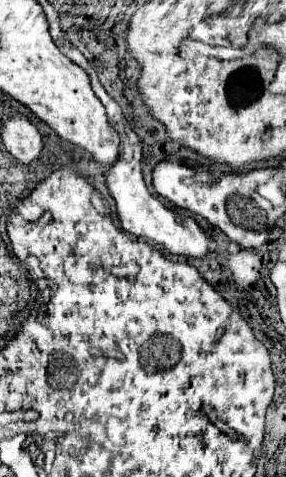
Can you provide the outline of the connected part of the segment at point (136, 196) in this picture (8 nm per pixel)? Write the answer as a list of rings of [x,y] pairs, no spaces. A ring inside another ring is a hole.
[[[89,63],[81,65],[89,79],[91,79],[91,87],[95,91],[95,95],[99,95],[101,103],[105,105],[107,109],[107,117],[109,121],[113,123],[113,127],[119,131],[121,135],[121,147],[119,147],[119,161],[117,165],[113,165],[107,173],[105,173],[105,179],[107,179],[107,187],[109,187],[109,193],[111,197],[115,199],[115,205],[117,205],[117,215],[119,215],[119,223],[123,227],[123,231],[135,235],[135,237],[143,237],[143,239],[149,239],[153,243],[157,243],[159,247],[167,249],[169,253],[173,255],[183,255],[183,257],[193,257],[193,259],[205,259],[207,253],[209,253],[209,245],[211,245],[211,235],[189,215],[183,215],[179,211],[173,211],[173,209],[167,209],[159,199],[155,199],[149,189],[145,187],[145,181],[143,181],[143,173],[141,173],[141,141],[137,137],[137,133],[131,129],[131,125],[127,123],[127,119],[123,117],[123,111],[121,107],[105,93],[103,85],[99,83],[93,67]]]

